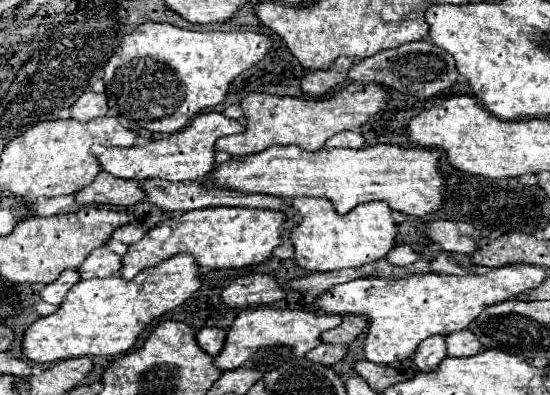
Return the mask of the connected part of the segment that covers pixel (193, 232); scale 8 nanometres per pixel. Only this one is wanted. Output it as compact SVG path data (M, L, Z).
M208 207L208 209L194 209L182 215L174 215L154 229L150 229L140 241L132 243L122 257L122 265L118 275L122 279L134 279L146 265L152 267L166 257L176 253L188 253L196 259L200 267L212 269L236 269L260 263L270 257L272 249L282 243L280 239L280 225L284 215L272 209L232 209L232 207Z

